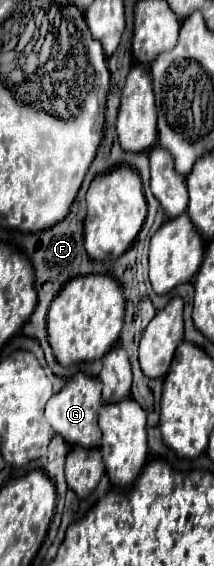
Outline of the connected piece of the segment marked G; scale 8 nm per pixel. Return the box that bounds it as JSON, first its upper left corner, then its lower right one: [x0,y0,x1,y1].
[45,373,101,447]

